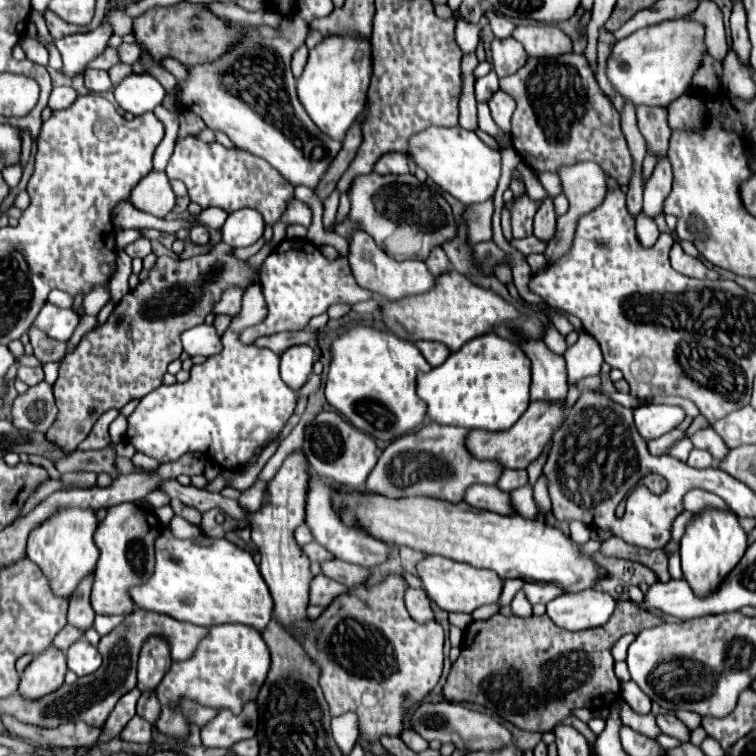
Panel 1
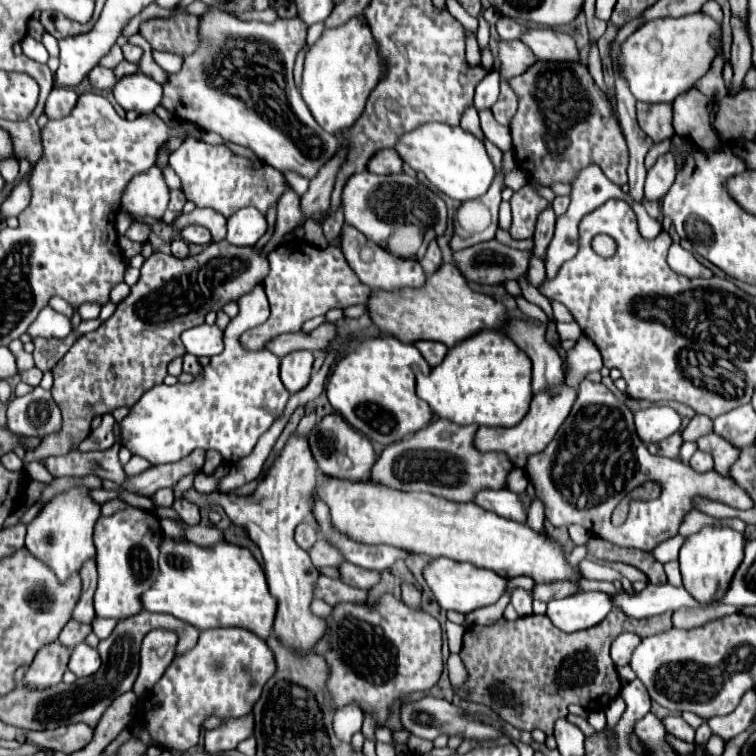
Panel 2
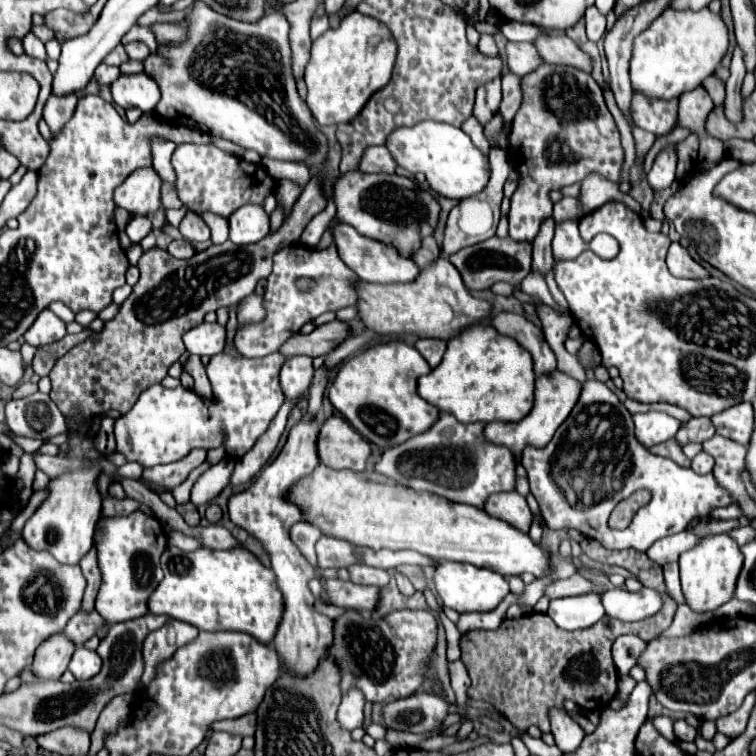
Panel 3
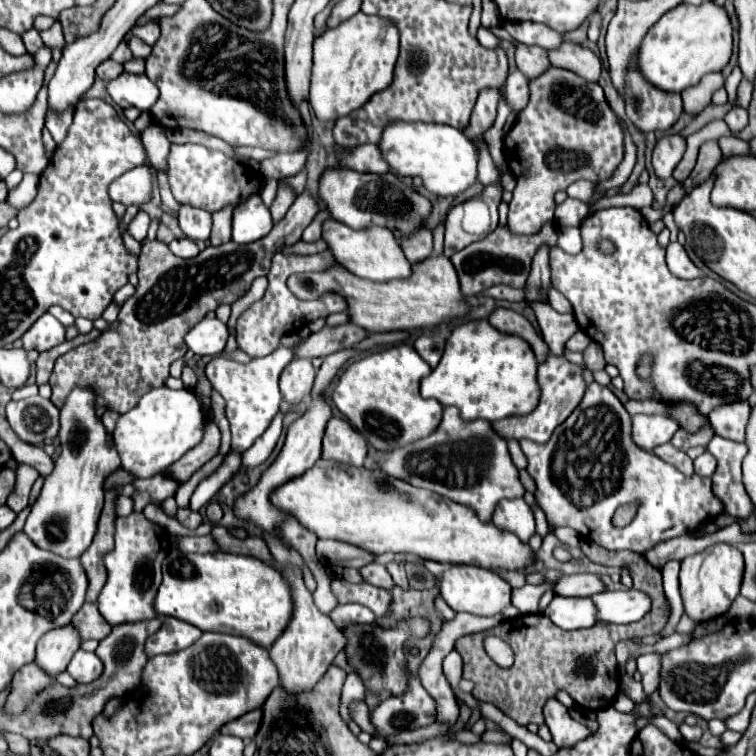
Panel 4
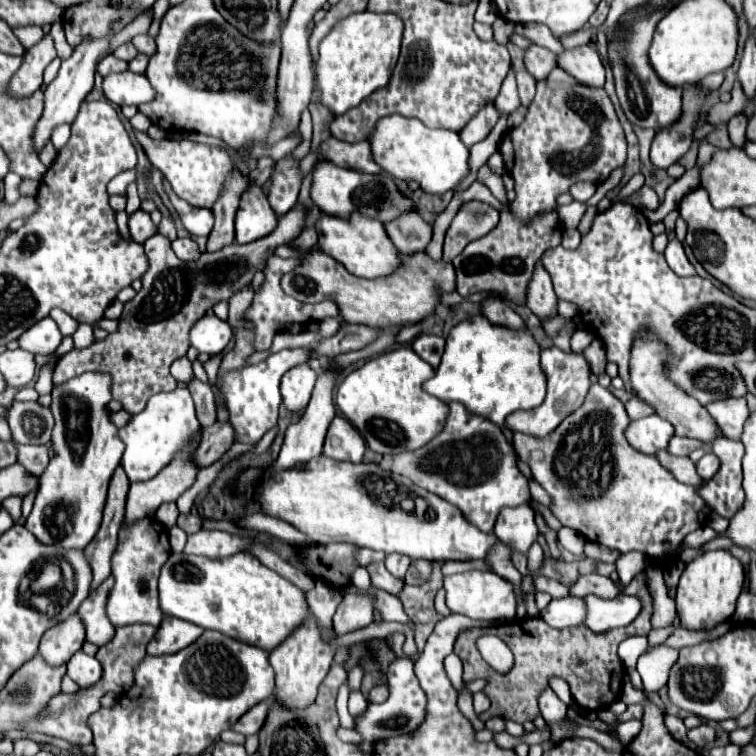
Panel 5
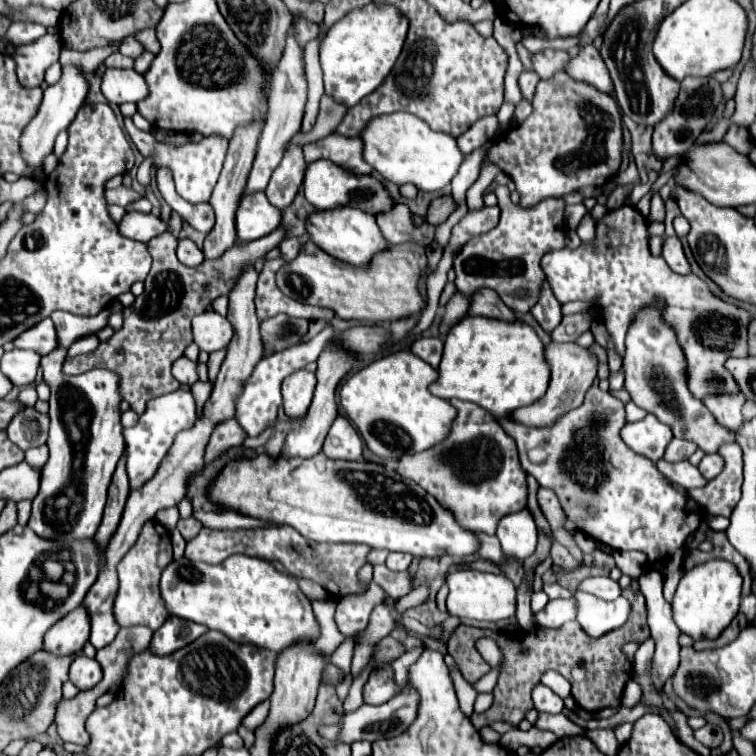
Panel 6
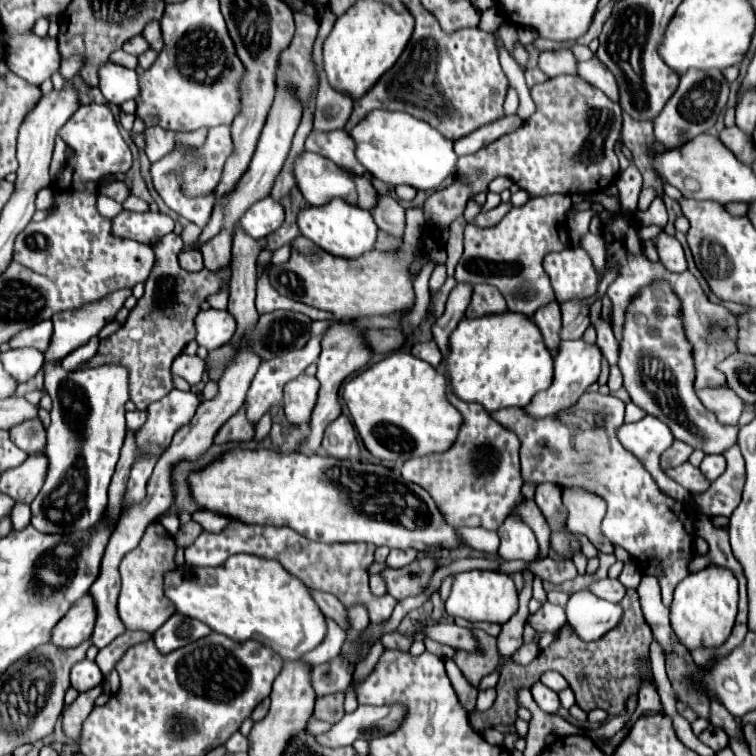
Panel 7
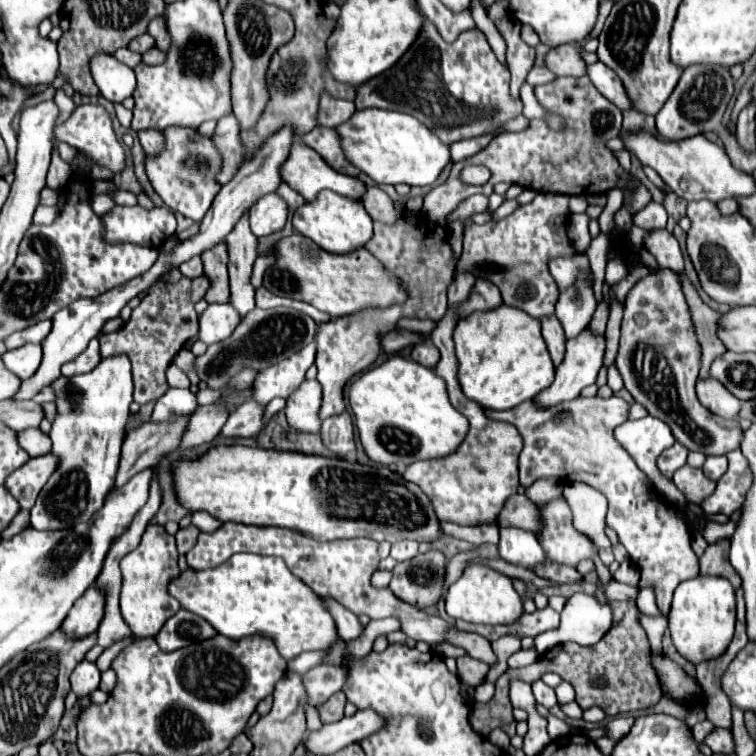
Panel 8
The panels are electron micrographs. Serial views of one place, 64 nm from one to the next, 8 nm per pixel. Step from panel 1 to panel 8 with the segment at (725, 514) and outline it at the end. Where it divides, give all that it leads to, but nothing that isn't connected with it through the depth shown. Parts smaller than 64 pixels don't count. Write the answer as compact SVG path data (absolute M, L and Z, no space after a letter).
M698 574L696 578L684 580L676 588L672 608L668 614L668 624L676 650L690 662L698 664L702 660L720 656L732 640L734 622L736 622L736 590L728 578Z

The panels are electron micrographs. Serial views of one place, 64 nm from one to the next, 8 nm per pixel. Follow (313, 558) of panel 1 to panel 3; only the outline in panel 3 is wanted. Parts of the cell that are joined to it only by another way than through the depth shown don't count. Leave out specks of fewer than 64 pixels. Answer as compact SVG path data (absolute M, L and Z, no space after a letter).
M322 536L316 542L316 554L318 568L348 568L350 564L356 564L352 544L332 536Z

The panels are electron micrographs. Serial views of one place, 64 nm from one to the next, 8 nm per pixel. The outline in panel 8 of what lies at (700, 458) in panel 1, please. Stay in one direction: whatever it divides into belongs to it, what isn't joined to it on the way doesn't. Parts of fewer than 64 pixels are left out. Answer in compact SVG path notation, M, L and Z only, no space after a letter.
M708 456L706 462L704 462L704 466L702 466L704 474L706 474L708 478L712 478L714 482L726 472L726 468L728 468L726 456Z

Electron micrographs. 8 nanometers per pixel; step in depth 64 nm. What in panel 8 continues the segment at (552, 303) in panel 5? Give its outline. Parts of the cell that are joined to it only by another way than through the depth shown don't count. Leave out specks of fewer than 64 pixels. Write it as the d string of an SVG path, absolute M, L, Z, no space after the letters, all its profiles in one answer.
M556 314L540 318L540 324L542 324L542 336L544 336L548 352L552 356L552 362L558 366L560 360L564 358L564 342L566 342L564 328L562 328L560 320L556 318Z

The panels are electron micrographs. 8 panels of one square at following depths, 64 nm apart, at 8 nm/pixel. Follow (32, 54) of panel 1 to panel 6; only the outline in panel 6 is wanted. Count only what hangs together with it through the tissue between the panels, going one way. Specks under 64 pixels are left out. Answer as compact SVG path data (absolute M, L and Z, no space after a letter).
M14 22L8 28L8 38L18 46L30 44L44 34L46 34L46 28L42 24L34 24L34 22Z

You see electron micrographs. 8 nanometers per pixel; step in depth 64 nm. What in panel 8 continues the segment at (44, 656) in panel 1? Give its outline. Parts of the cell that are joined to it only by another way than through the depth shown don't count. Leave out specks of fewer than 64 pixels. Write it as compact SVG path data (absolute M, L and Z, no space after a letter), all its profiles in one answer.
M90 586L86 594L76 600L72 610L64 618L60 630L72 640L80 640L96 632L102 616L104 616L104 594L100 588Z

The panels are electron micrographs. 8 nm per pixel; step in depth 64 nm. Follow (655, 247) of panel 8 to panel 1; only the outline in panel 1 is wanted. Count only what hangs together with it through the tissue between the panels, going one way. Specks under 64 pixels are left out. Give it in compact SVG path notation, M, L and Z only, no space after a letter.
M678 242L672 246L670 262L672 262L674 270L678 270L678 272L682 272L684 276L690 276L690 278L698 278L698 280L704 280L704 278L716 280L716 278L720 278L720 274L716 270L712 270L712 268L706 268L702 264L702 260L684 254L684 250L680 248Z

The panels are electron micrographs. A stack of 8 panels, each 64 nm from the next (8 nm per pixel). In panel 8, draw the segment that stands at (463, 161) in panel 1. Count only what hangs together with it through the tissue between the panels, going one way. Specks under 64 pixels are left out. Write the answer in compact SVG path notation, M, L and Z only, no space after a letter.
M368 108L356 112L336 130L340 134L346 158L376 184L432 186L440 178L442 170L452 162L450 146L440 142L440 138L436 138L436 134L432 134L432 130L428 130L414 116L404 112Z

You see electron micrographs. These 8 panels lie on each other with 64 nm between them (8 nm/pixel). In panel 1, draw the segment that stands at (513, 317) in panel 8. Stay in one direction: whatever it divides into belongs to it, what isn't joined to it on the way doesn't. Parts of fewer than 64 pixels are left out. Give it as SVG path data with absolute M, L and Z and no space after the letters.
M484 334L482 338L474 338L472 342L464 344L460 350L452 352L444 364L432 368L428 374L418 374L418 396L428 404L428 418L434 420L436 424L442 424L442 426L462 426L462 428L468 428L468 430L488 430L488 432L502 432L502 430L508 430L510 426L516 424L516 420L524 414L524 410L528 408L530 404L530 362L526 358L526 354L520 350L520 346L496 336L496 334Z

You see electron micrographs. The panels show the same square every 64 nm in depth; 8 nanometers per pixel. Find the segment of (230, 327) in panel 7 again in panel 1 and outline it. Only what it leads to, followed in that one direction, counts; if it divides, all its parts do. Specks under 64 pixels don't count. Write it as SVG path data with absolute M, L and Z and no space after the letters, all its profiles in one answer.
M206 324L186 330L182 334L182 346L188 356L204 356L204 358L214 356L216 352L222 350L222 344L214 326L206 326Z

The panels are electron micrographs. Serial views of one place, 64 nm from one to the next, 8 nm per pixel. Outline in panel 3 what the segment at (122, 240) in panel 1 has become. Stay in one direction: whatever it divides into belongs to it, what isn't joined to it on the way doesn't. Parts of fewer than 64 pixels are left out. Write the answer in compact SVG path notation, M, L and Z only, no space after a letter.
M134 216L126 226L126 234L132 242L140 242L144 236L150 234L150 230L152 230L152 224L146 216Z

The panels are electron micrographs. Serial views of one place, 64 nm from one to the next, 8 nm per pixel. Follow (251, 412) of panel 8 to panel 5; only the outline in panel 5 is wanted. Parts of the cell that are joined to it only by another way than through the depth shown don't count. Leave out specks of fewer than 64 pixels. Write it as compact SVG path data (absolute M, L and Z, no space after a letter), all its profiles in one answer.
M214 422L208 428L202 428L202 438L200 444L196 446L194 452L194 462L198 468L202 466L210 466L212 462L216 462L234 442L234 432L230 424L222 424L222 422Z

